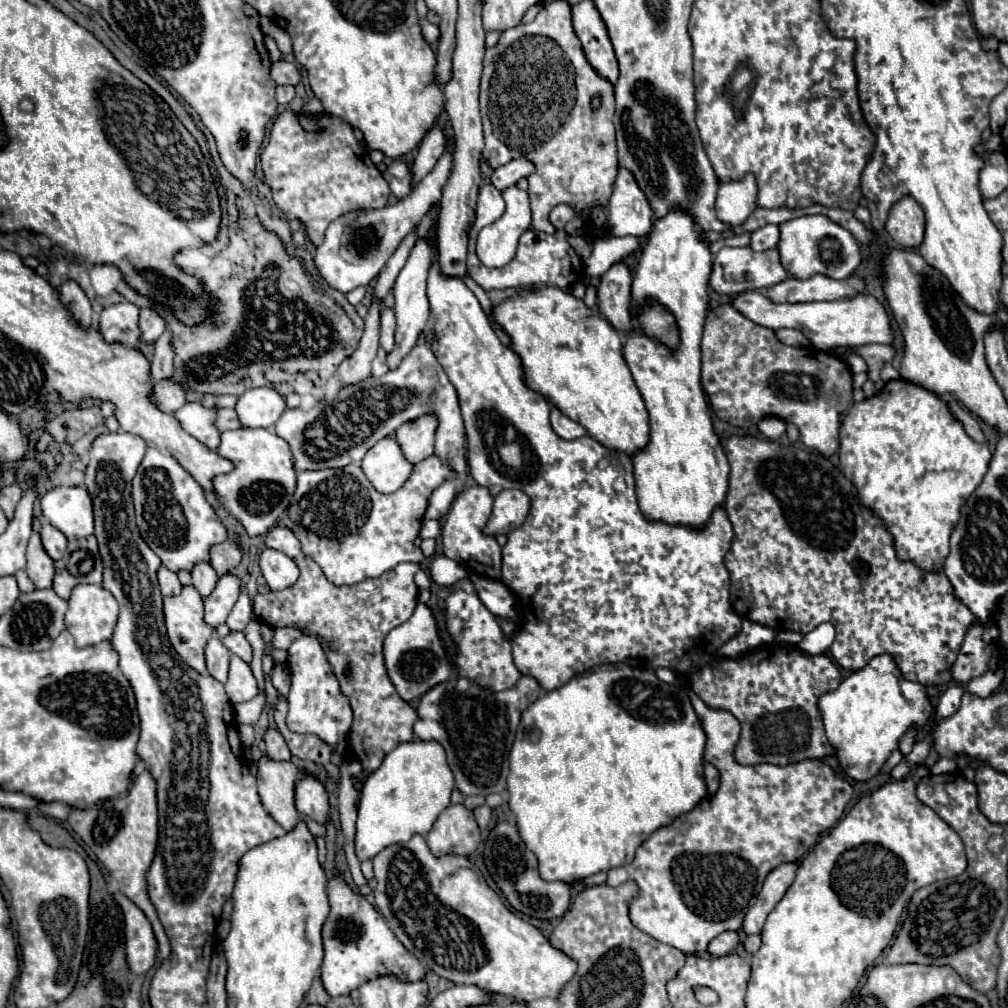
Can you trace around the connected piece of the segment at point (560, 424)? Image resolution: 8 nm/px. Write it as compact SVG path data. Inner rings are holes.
M552 407L550 423L552 423L554 433L556 433L560 439L570 441L570 439L578 439L578 437L584 437L584 435L586 435L586 429L584 429L580 423L576 423L576 421L572 421L570 417L562 415L556 407Z

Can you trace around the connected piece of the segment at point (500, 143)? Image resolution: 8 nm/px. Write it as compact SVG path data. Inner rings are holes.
M554 1L550 5L544 5L542 11L536 15L536 19L532 23L524 23L512 29L506 29L500 35L500 41L496 47L486 49L486 57L484 57L484 73L482 73L482 83L480 83L480 113L482 113L482 123L484 123L484 151L482 155L488 159L490 167L500 167L506 165L514 159L528 159L534 165L534 173L530 173L528 177L528 195L530 195L530 207L532 207L532 227L536 231L544 231L544 233L554 233L556 227L550 223L550 211L558 205L558 203L570 203L578 209L586 209L592 205L608 205L608 199L612 195L612 187L616 181L616 173L618 173L618 161L616 161L616 139L614 139L614 125L612 125L612 117L615 115L614 101L614 85L600 77L594 67L588 63L588 59L584 57L580 39L576 37L574 29L572 29L572 13L570 13L570 5L566 1ZM594 93L602 95L602 105L600 109L592 109L590 107L590 97Z

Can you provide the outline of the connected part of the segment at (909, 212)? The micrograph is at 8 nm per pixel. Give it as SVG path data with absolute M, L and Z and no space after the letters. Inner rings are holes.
M902 197L888 213L886 231L904 249L918 249L924 239L924 213L912 197Z

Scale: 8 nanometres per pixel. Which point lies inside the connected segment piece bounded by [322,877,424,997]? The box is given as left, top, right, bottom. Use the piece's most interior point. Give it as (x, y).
(358, 945)

